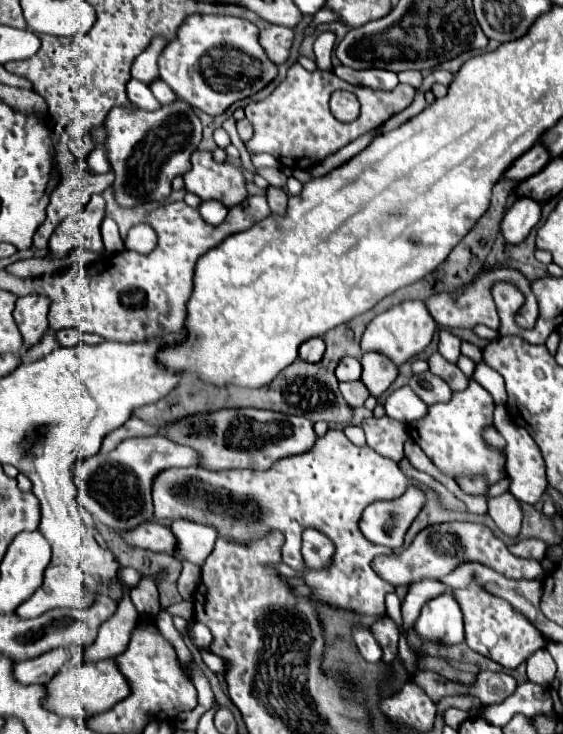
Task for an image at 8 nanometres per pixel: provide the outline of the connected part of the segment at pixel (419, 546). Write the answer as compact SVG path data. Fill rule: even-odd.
M469 521L429 525L413 539L413 543L401 555L375 559L373 567L375 567L375 573L379 573L383 579L387 579L391 585L397 587L397 585L411 585L423 579L439 581L441 577L449 575L453 569L457 569L463 563L481 563L501 573L507 579L539 579L545 575L539 561L511 555L507 545L499 537L495 537L489 527L481 523L469 523Z

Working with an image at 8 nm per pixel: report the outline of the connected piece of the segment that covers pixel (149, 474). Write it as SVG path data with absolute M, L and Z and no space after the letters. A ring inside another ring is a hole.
M165 435L137 437L119 443L119 447L107 455L93 455L91 459L81 459L75 465L75 485L79 489L77 501L81 509L91 513L103 525L111 529L133 529L139 523L153 519L151 503L151 479L163 467L189 467L199 465L199 451L179 445Z

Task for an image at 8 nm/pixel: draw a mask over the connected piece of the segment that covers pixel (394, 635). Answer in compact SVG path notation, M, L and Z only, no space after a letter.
M381 617L370 626L373 637L381 645L383 651L381 660L385 663L392 663L398 655L399 627L391 617Z

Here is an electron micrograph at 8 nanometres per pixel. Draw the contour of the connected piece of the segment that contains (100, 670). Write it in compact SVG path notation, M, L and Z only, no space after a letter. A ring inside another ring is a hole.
M103 659L103 661L95 661L95 663L83 663L83 665L77 665L69 671L55 675L47 683L47 695L43 697L43 707L61 717L65 717L65 715L77 717L81 711L95 715L95 713L107 711L109 707L113 707L127 695L129 695L129 685L127 685L125 677L119 673L115 661Z

